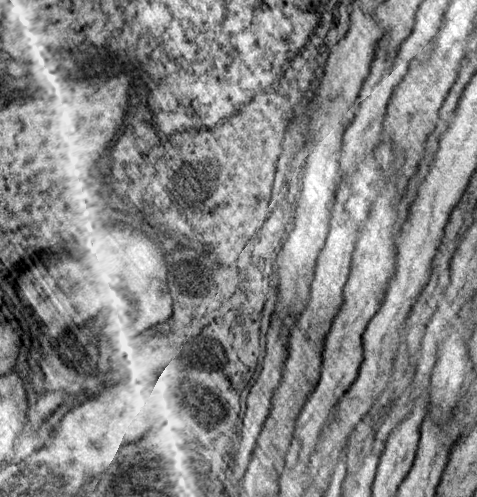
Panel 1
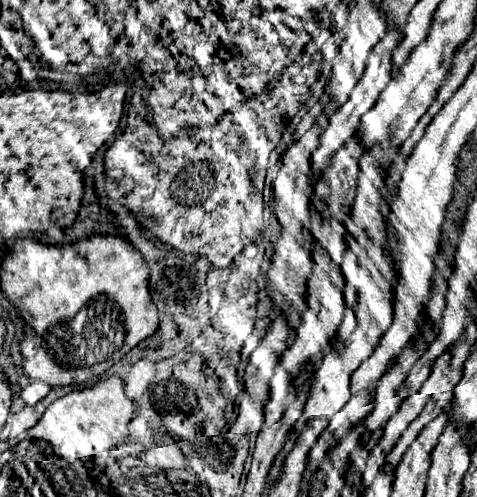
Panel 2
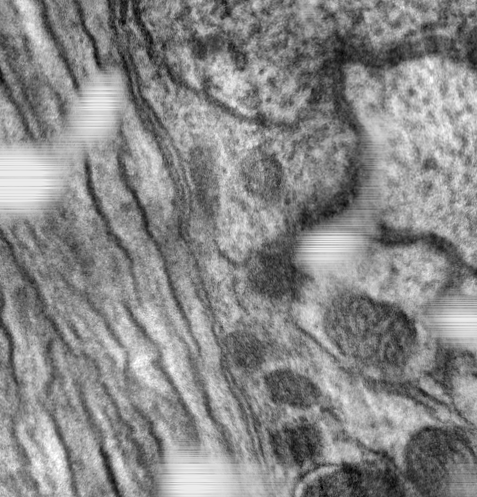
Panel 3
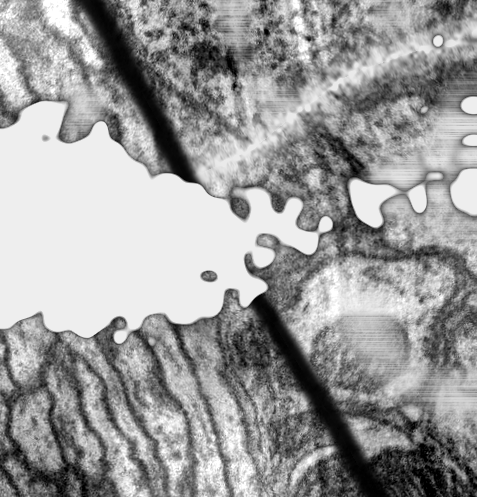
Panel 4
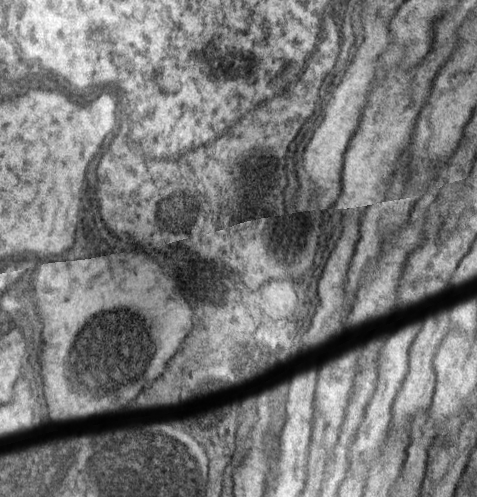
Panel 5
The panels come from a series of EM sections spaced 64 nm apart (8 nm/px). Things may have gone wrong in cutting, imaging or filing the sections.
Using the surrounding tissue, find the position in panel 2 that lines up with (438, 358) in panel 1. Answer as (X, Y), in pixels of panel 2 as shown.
(456, 395)

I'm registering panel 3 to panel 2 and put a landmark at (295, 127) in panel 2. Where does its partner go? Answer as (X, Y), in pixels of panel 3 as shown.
(152, 128)

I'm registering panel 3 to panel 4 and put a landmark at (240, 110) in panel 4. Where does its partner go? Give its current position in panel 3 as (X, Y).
(239, 92)

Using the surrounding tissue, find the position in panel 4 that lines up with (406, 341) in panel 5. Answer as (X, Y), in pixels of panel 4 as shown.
(82, 379)

